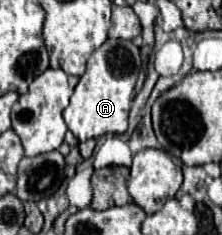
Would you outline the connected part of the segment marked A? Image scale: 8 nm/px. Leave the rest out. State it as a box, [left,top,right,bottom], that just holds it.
[63,39,141,143]

